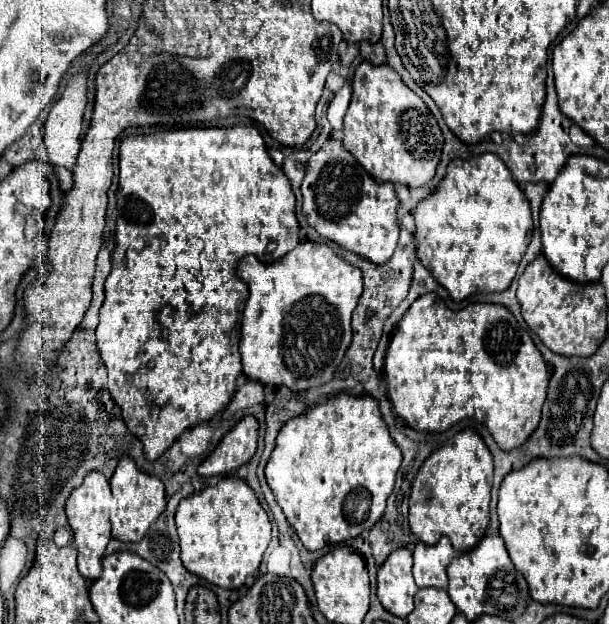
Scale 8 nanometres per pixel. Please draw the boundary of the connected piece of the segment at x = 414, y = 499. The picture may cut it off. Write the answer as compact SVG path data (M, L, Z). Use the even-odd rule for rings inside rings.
M473 429L457 434L457 441L433 451L415 475L409 497L409 525L423 543L449 537L451 545L467 553L485 537L489 525L489 499L493 481L493 457L481 435Z

